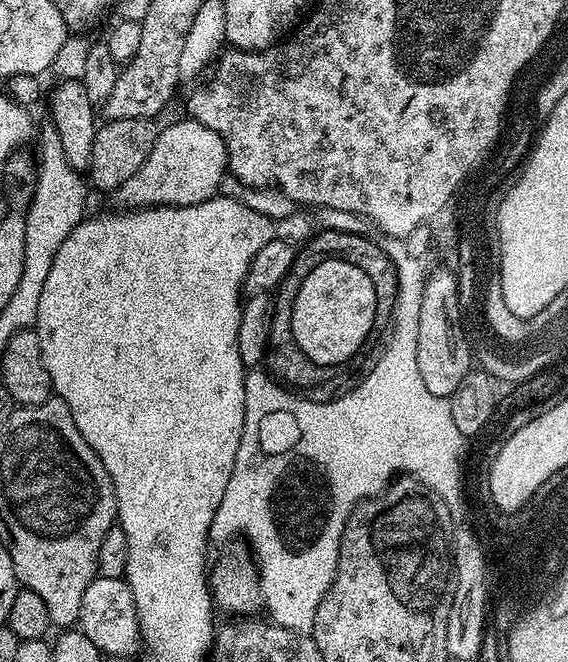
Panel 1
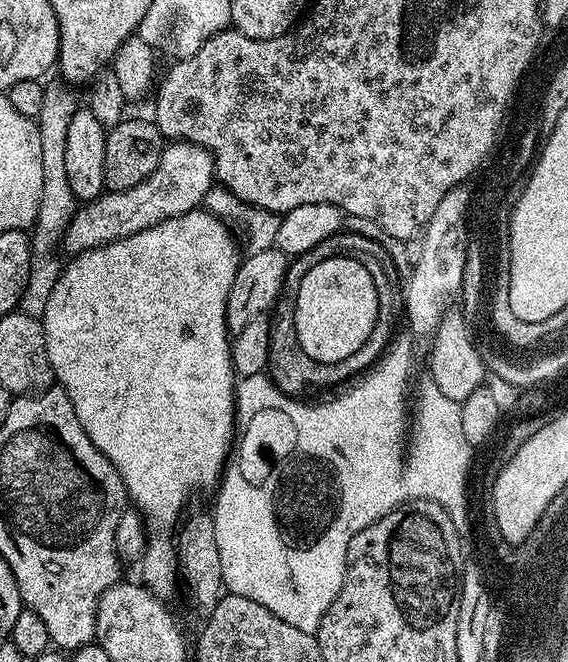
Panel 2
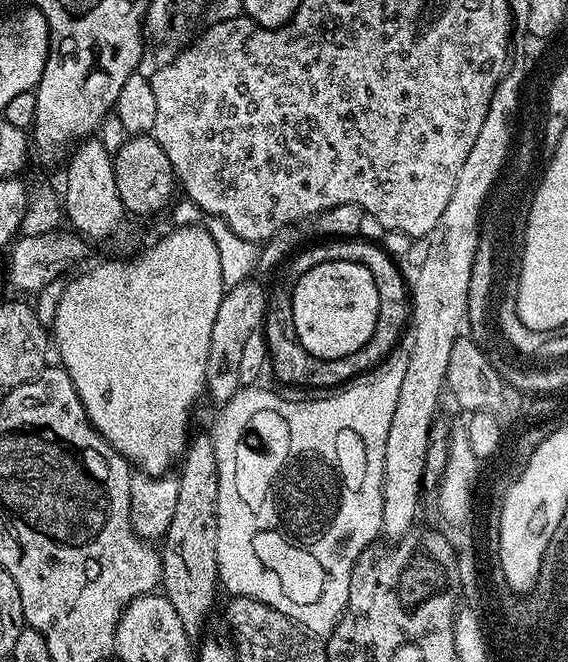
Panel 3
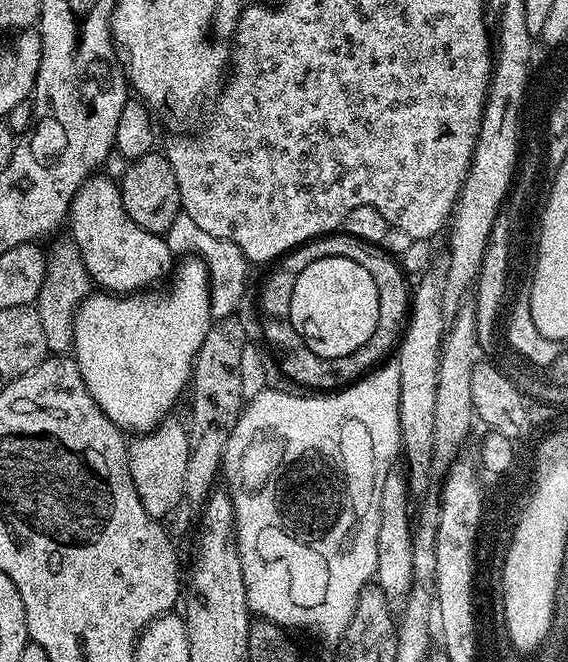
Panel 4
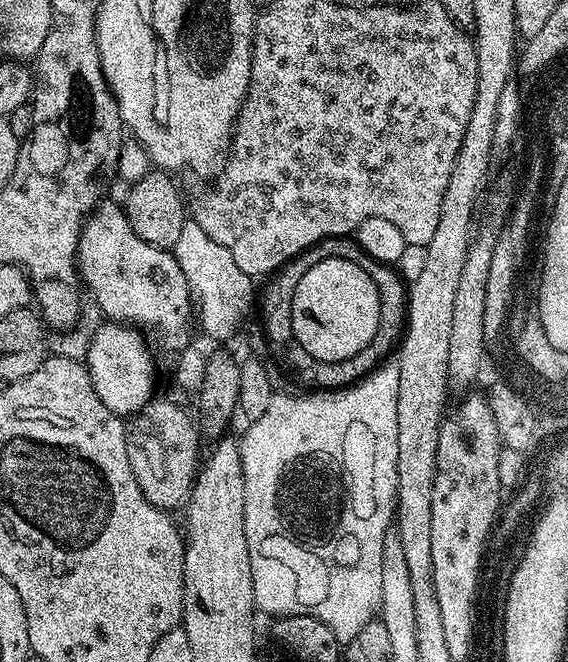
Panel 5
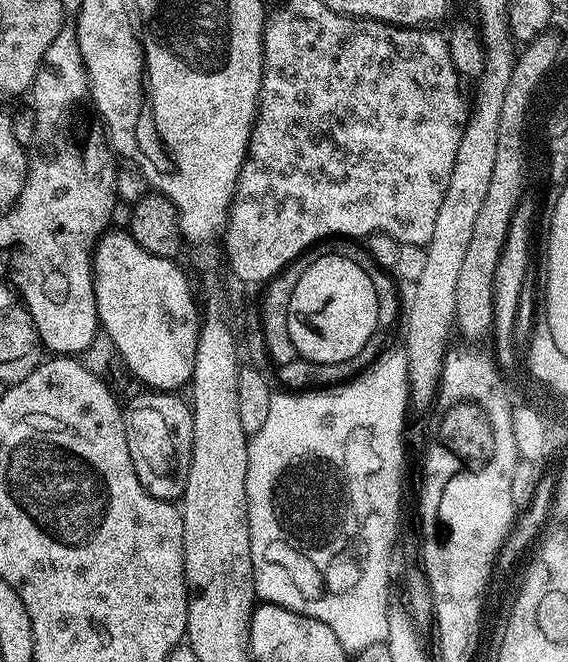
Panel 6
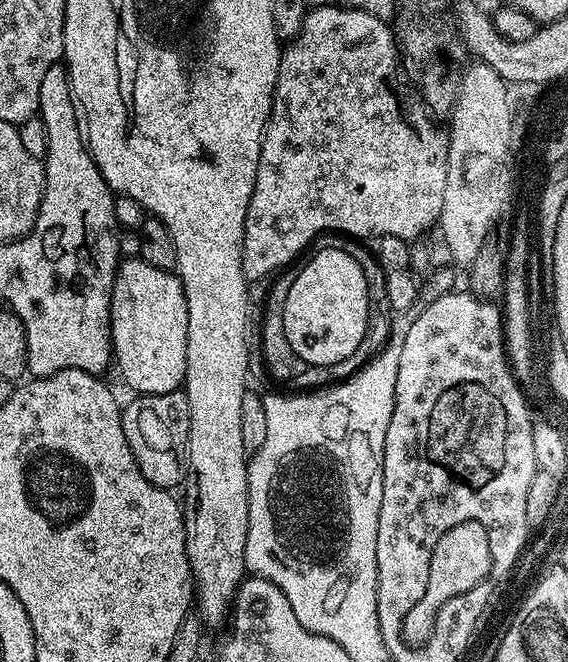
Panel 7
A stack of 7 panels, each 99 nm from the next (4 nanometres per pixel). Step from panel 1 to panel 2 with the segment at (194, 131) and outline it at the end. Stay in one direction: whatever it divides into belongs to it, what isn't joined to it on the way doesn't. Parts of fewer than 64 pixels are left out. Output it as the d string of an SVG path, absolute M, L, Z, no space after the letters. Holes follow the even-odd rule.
M177 140L164 145L158 166L150 178L121 192L105 191L96 200L89 200L77 207L64 231L62 248L68 254L85 252L103 244L138 234L171 216L197 211L212 189L216 175L216 163L207 148L191 144L189 140Z

